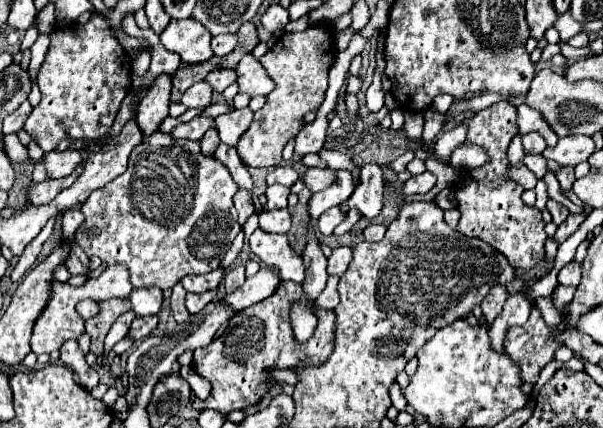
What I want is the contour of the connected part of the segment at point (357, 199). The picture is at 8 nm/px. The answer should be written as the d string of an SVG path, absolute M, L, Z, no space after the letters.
M366 163L360 167L360 185L356 193L342 205L344 211L350 207L358 207L362 215L376 217L382 209L382 189L384 189L384 173L380 163Z

